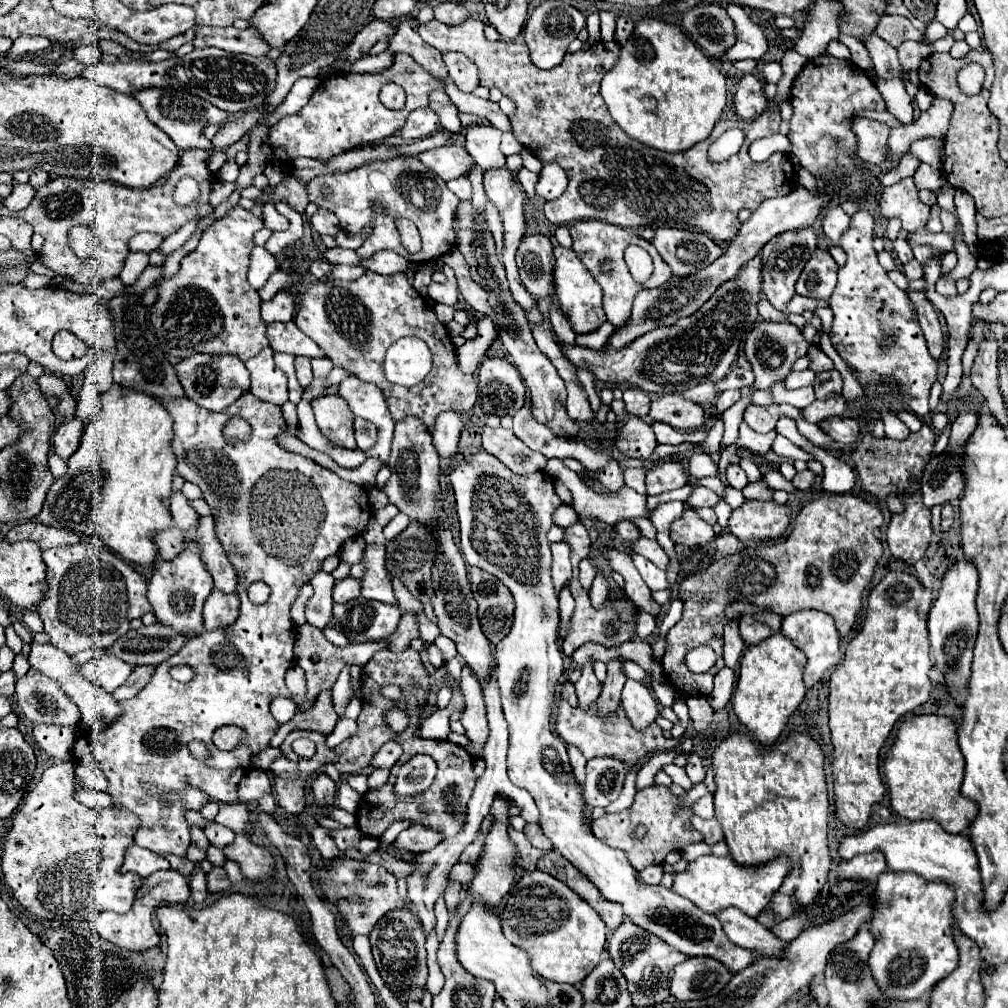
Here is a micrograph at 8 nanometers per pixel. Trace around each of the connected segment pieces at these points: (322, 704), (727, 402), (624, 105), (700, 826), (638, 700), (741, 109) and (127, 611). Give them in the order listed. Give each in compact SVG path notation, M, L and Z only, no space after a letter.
M325 690L323 694L319 694L315 708L305 716L305 724L303 728L315 730L315 732L323 732L323 734L331 734L339 716L333 710L333 702L331 702L331 690Z
M725 390L725 392L717 398L717 408L719 408L719 414L721 414L723 410L727 410L729 406L733 406L739 398L741 398L741 390Z
M643 18L635 24L631 38L621 48L619 62L601 80L601 96L613 120L631 138L667 152L687 150L711 134L713 124L725 108L725 92L725 76L719 68L699 48L695 48L679 26L659 18Z
M693 816L693 818L691 818L691 824L693 824L693 828L703 836L703 842L715 844L715 842L723 840L723 830L721 830L721 826L719 826L719 822L717 822L715 818L703 820L703 818Z
M637 680L625 682L621 702L623 702L623 710L631 726L635 726L635 730L639 732L651 726L659 714L659 708L657 708L655 698L651 696L651 690Z
M747 74L739 84L735 92L735 112L741 120L753 120L759 114L763 114L769 108L769 100L763 94L763 82Z
M79 542L65 548L47 548L43 550L43 562L47 566L47 584L49 590L39 604L39 616L45 624L45 634L49 636L51 646L77 654L87 648L107 648L111 642L121 638L129 630L129 622L141 618L151 610L147 602L147 582L139 576L125 560L117 558L105 546L95 542Z

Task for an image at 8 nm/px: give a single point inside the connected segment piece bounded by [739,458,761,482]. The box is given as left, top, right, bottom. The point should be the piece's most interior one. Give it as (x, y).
(750, 467)

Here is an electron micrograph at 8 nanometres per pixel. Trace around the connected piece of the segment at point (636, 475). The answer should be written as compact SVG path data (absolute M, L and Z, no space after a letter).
M625 468L625 484L631 486L635 492L647 496L647 490L645 490L645 470L641 468Z

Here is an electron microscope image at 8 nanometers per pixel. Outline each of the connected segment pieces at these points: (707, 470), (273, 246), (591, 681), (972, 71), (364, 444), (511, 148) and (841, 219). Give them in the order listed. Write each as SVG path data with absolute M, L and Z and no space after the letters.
M693 454L687 462L687 470L691 478L707 478L707 476L717 476L717 464L711 460L709 454Z
M277 202L275 206L277 206L277 210L283 216L287 216L289 228L285 232L273 232L271 238L265 244L265 250L275 256L277 264L281 264L287 258L287 254L285 254L287 248L293 246L293 244L297 244L299 238L303 236L303 220L301 220L301 214L297 214L295 210L291 210L285 202Z
M587 662L587 664L583 666L583 670L581 670L583 674L581 674L579 682L575 684L577 698L579 698L579 704L577 704L577 706L579 706L581 710L583 710L583 708L587 710L587 708L591 706L591 702L599 698L599 690L601 690L601 682L595 678L591 664L593 664L593 662Z
M969 64L965 66L959 76L957 76L957 82L959 82L959 88L965 92L965 94L977 94L981 90L981 84L983 84L983 68L977 66L977 64Z
M355 418L355 440L357 440L357 448L359 450L369 450L375 444L377 438L377 430L375 424L363 420L363 418Z
M503 132L503 136L501 136L501 152L505 156L509 156L509 154L515 154L515 152L521 152L521 150L523 150L523 146L513 138L513 134Z
M827 208L821 226L823 226L825 236L833 244L839 244L839 238L843 234L843 230L847 230L847 226L849 226L849 216L841 208Z

